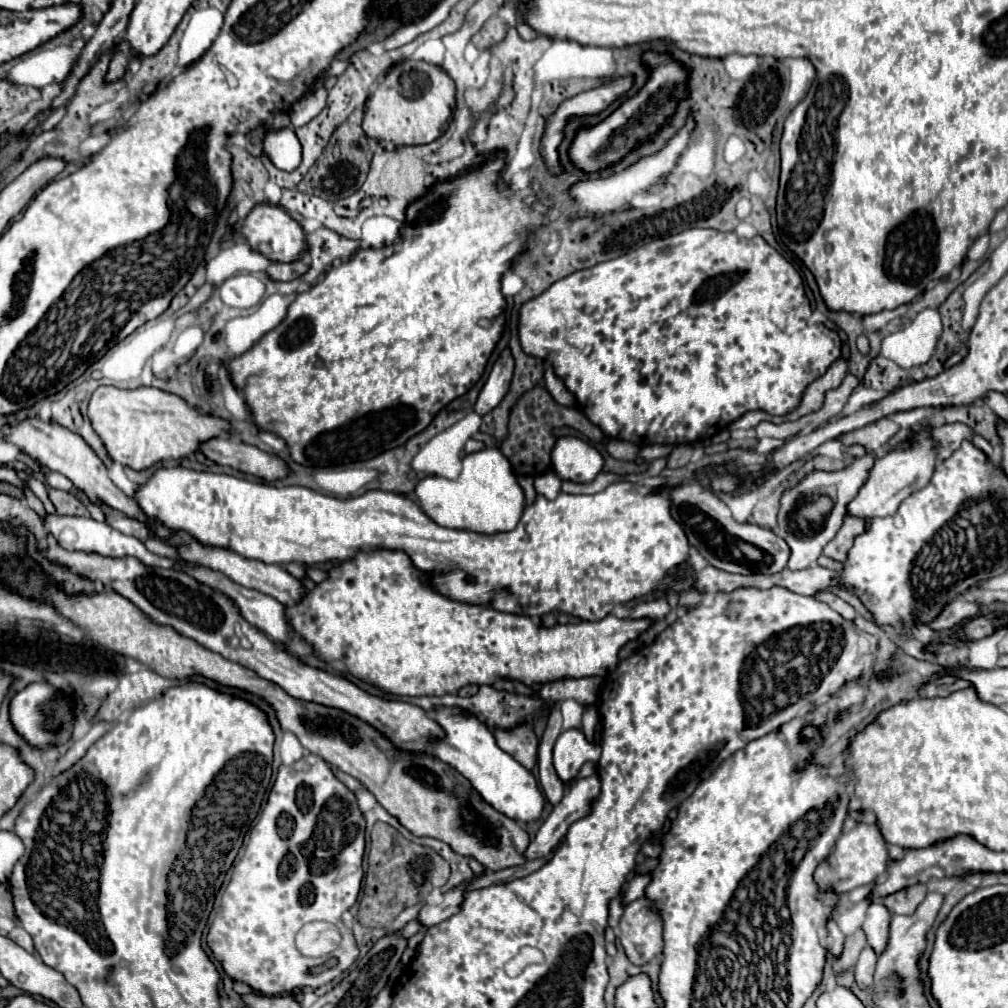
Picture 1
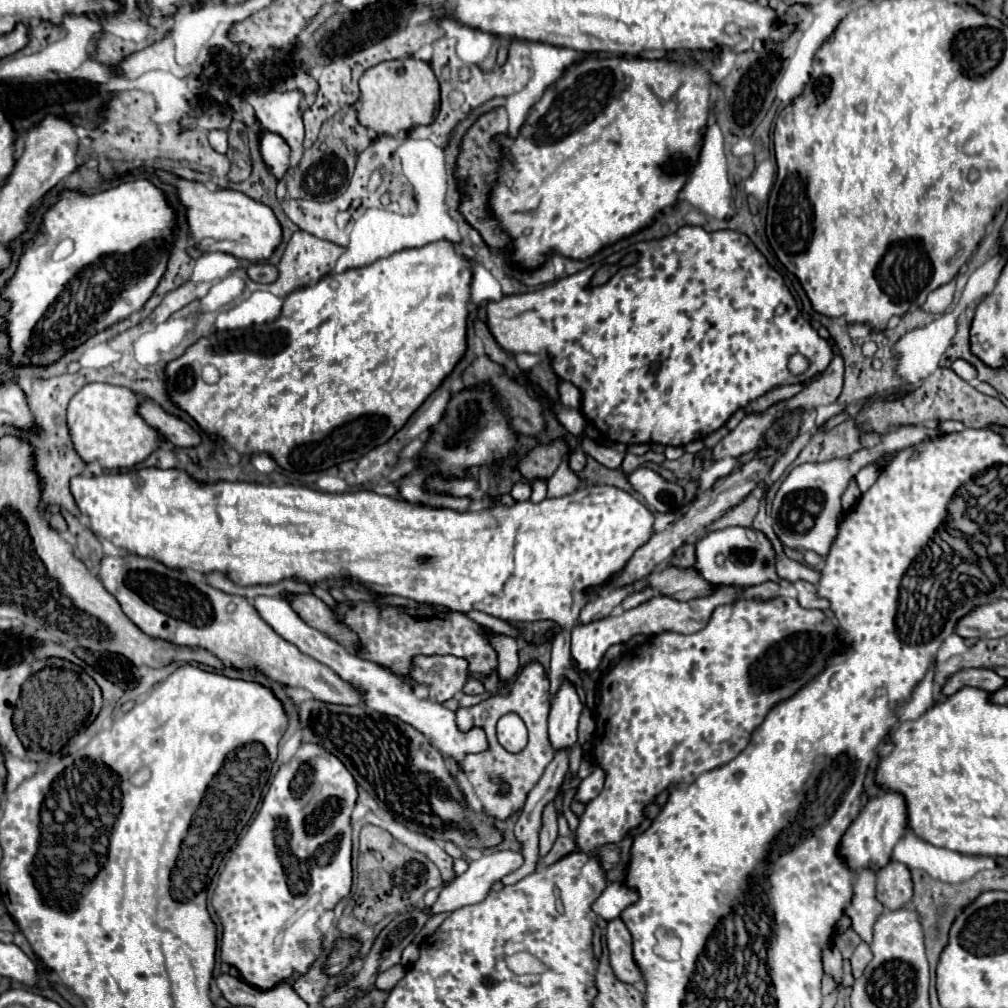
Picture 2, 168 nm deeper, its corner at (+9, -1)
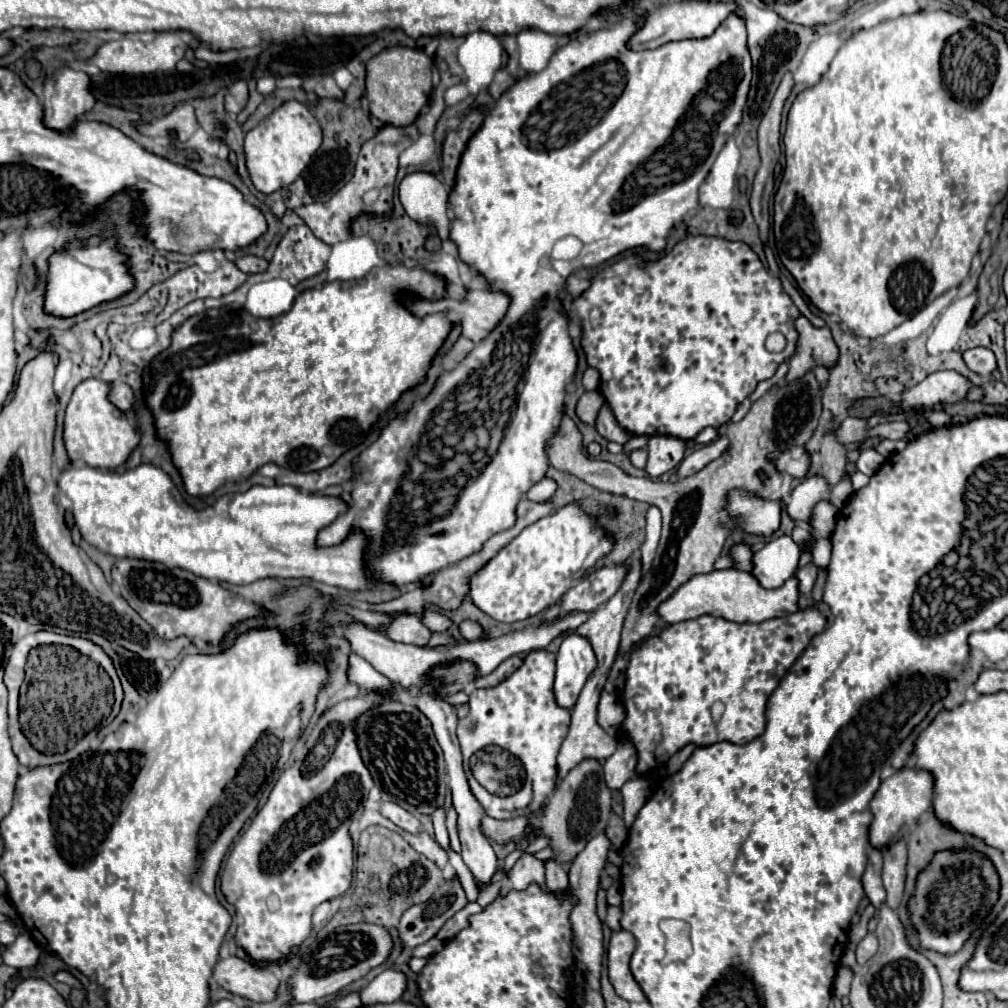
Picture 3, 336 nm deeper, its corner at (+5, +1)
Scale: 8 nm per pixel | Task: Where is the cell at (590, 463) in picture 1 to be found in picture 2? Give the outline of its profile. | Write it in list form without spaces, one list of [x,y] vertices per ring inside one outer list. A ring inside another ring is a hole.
[[[574,451],[574,453],[570,453],[568,465],[570,465],[570,469],[572,469],[574,473],[580,473],[580,471],[584,469],[584,465],[586,465],[586,455],[584,455],[582,451]]]

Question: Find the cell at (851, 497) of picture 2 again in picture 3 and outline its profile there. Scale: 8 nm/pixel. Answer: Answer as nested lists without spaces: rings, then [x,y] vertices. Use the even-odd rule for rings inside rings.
[[[864,449],[862,455],[860,455],[860,459],[856,461],[856,467],[864,475],[874,475],[880,469],[882,463],[884,463],[884,457],[876,449]]]

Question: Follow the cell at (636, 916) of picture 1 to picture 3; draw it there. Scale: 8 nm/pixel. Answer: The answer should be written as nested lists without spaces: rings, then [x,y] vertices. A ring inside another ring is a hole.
[[[622,929],[612,933],[610,945],[608,945],[608,977],[614,991],[630,1003],[646,999],[630,973],[630,957],[634,949],[636,949],[636,939],[630,931]]]

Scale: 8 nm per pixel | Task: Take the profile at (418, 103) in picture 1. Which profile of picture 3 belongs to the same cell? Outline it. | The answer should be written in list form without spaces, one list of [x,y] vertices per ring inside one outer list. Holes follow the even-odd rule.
[[[388,47],[368,61],[366,71],[366,99],[370,101],[370,113],[382,123],[396,127],[414,123],[432,91],[432,59],[420,49]]]

